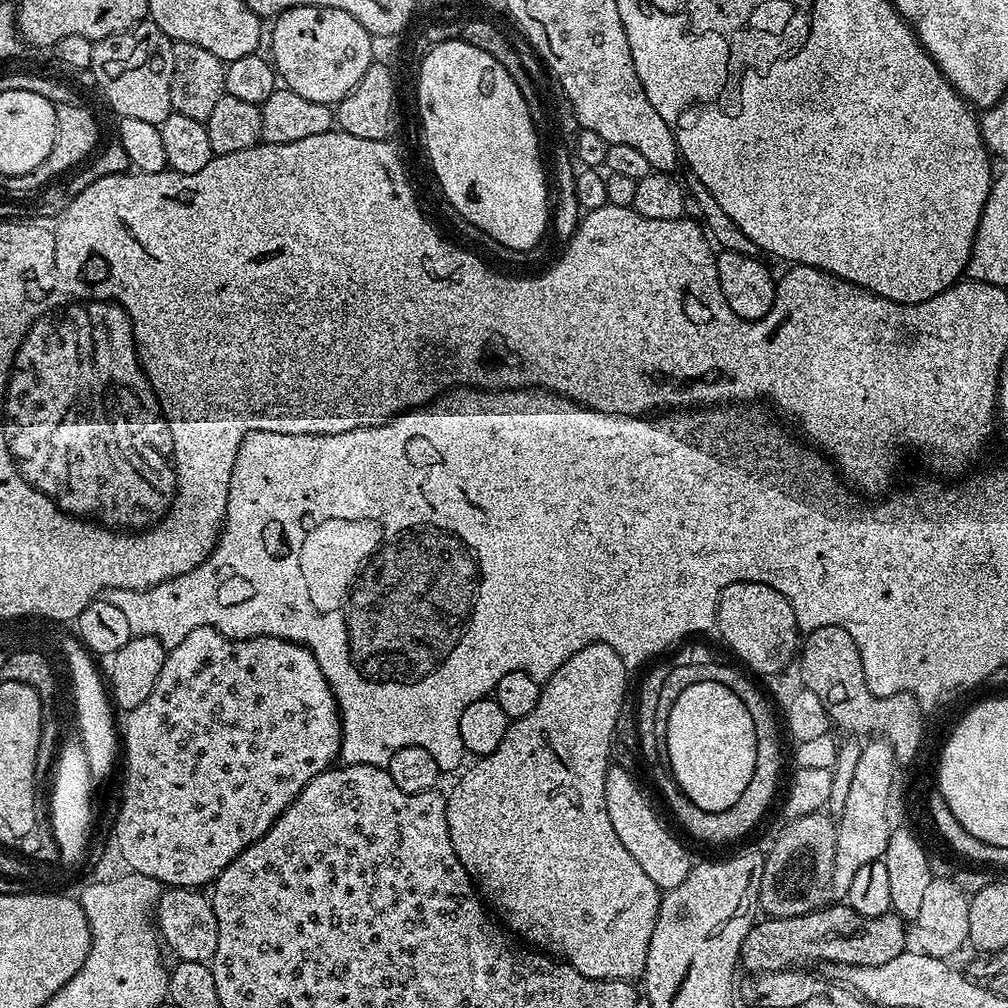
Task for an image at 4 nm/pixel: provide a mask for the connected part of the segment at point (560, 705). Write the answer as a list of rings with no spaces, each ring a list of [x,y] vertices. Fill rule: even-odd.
[[[591,644],[578,650],[578,654],[574,654],[566,662],[562,662],[562,666],[554,670],[552,677],[543,681],[538,706],[534,706],[530,714],[509,723],[502,742],[498,742],[498,750],[494,750],[488,756],[473,759],[473,764],[469,763],[463,769],[464,777],[453,786],[452,793],[449,791],[446,796],[446,826],[450,842],[454,846],[454,854],[458,854],[458,862],[462,862],[462,866],[478,885],[481,897],[493,909],[496,907],[504,915],[503,923],[521,941],[563,960],[586,978],[636,982],[644,974],[646,954],[650,950],[650,934],[654,934],[654,922],[658,922],[662,889],[654,886],[650,878],[646,878],[642,866],[638,866],[638,862],[634,862],[634,857],[630,855],[630,850],[622,846],[614,826],[610,826],[610,814],[606,814],[606,774],[610,767],[608,755],[611,754],[612,748],[614,749],[613,736],[619,712],[626,706],[624,695],[628,692],[628,676],[630,669],[608,644]]]

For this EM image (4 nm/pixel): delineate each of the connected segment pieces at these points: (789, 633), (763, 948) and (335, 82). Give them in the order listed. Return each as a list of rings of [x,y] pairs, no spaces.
[[[731,583],[719,594],[716,607],[717,635],[750,669],[772,676],[782,671],[798,652],[800,631],[797,616],[785,596],[769,584]]]
[[[832,902],[805,916],[774,916],[753,923],[750,934],[742,942],[740,964],[748,967],[749,973],[777,972],[797,966],[816,966],[824,963],[849,964],[850,966],[882,966],[882,962],[890,962],[890,958],[898,958],[898,954],[906,951],[910,944],[910,932],[906,929],[905,921],[895,912],[889,911],[885,916],[863,916],[848,907],[844,902]]]
[[[318,6],[288,8],[275,17],[273,24],[276,25],[272,28],[270,59],[276,75],[294,94],[302,94],[310,102],[339,105],[374,63],[372,33],[346,10]]]

